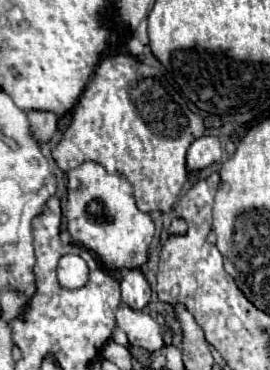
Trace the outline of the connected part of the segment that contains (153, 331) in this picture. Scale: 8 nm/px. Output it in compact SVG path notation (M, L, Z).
M130 306L119 307L116 311L116 325L128 334L132 346L140 346L148 352L158 352L164 348L162 326L144 310L134 310Z

